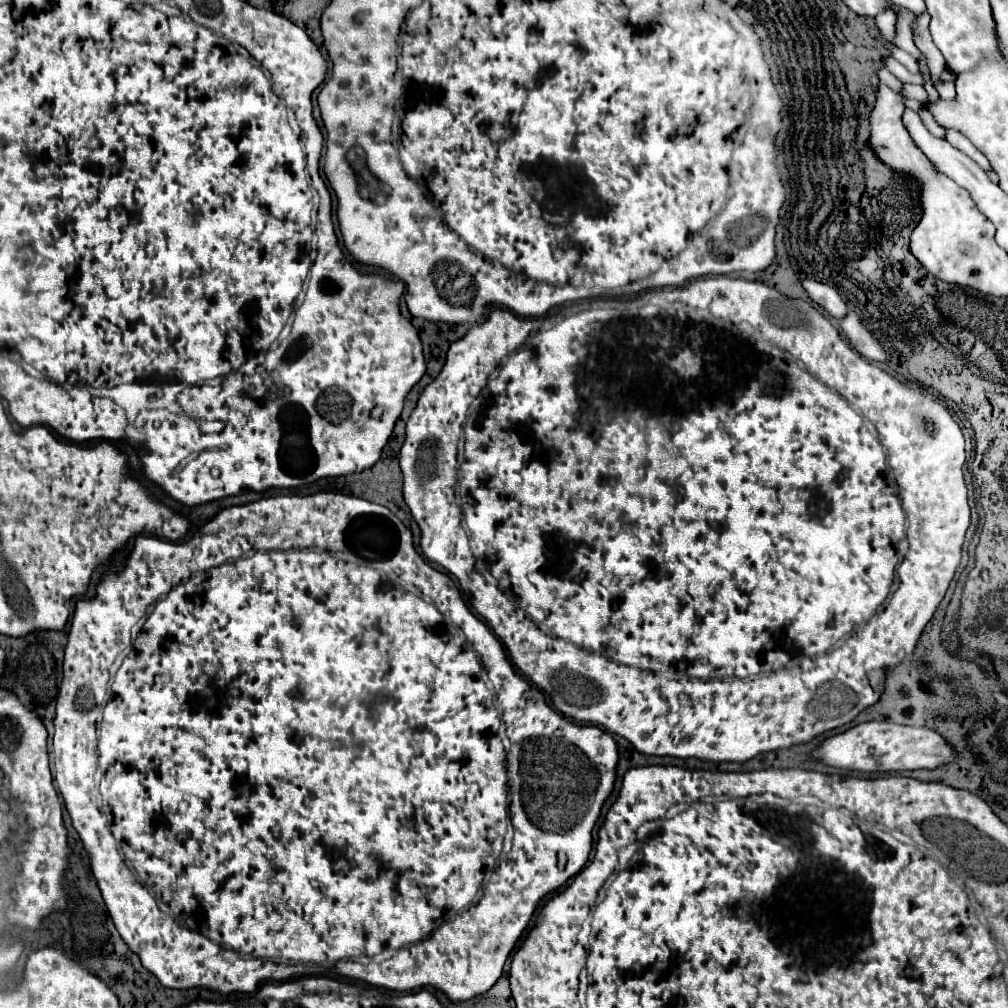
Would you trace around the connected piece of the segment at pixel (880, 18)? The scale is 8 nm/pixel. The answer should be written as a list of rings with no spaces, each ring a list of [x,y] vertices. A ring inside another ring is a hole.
[[[887,11],[887,13],[877,15],[875,23],[877,23],[877,27],[879,28],[882,37],[891,43],[895,43],[895,37],[897,37],[897,29],[895,29],[897,17],[895,17],[893,13]]]

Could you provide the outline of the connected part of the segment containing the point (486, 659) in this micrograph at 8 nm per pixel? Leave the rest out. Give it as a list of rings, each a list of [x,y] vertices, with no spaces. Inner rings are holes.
[[[321,491],[315,495],[277,495],[277,497],[267,497],[267,499],[259,499],[247,505],[237,505],[237,507],[227,507],[221,509],[211,521],[207,521],[203,527],[199,527],[193,537],[185,543],[169,543],[169,541],[157,538],[153,535],[139,535],[133,541],[133,549],[125,559],[123,569],[119,571],[107,571],[103,573],[101,581],[95,587],[95,597],[91,599],[79,599],[75,603],[75,611],[73,611],[73,619],[71,619],[71,629],[67,635],[67,647],[65,647],[65,663],[63,663],[63,681],[59,687],[59,695],[57,695],[57,715],[55,715],[55,737],[53,737],[53,751],[55,751],[55,781],[59,787],[59,793],[63,795],[65,807],[73,819],[73,827],[79,833],[89,857],[91,857],[91,869],[93,875],[99,883],[101,895],[105,899],[107,911],[119,931],[119,935],[125,939],[125,943],[129,945],[129,949],[133,953],[139,955],[143,967],[147,971],[151,971],[159,983],[163,983],[169,989],[209,989],[215,991],[219,995],[231,995],[231,993],[253,993],[259,983],[263,981],[287,981],[293,977],[307,977],[307,975],[323,975],[323,973],[335,973],[341,977],[349,977],[349,979],[359,979],[371,985],[379,985],[379,987],[387,987],[393,991],[411,991],[411,989],[419,989],[419,987],[431,987],[435,991],[441,991],[447,995],[449,1001],[459,1003],[459,1001],[467,1001],[475,995],[481,995],[485,991],[489,991],[497,979],[503,973],[503,965],[505,959],[509,957],[509,953],[515,949],[515,943],[519,941],[519,937],[523,935],[523,931],[529,927],[535,909],[539,905],[539,901],[543,897],[547,897],[549,893],[557,891],[557,887],[565,885],[565,881],[569,881],[569,877],[577,875],[591,851],[591,843],[593,843],[593,827],[599,819],[601,807],[605,803],[605,799],[609,797],[613,783],[615,783],[615,763],[619,759],[619,755],[615,755],[617,751],[617,743],[613,741],[613,737],[609,733],[605,733],[603,729],[595,727],[595,725],[579,725],[567,717],[563,717],[561,713],[553,711],[545,699],[543,693],[537,691],[535,685],[531,685],[529,681],[525,681],[515,667],[509,663],[501,641],[489,631],[489,627],[477,619],[463,603],[459,589],[455,587],[455,581],[447,575],[441,573],[439,569],[431,567],[413,547],[413,535],[411,531],[399,521],[399,517],[395,513],[391,513],[387,507],[353,497],[353,495],[343,495],[343,493],[331,493],[331,491]],[[155,603],[155,609],[151,611],[151,615],[147,617],[147,621],[143,623],[141,633],[135,637],[133,641],[133,651],[125,657],[123,665],[119,667],[119,671],[115,673],[115,681],[111,685],[113,689],[113,697],[105,703],[105,689],[107,689],[107,681],[109,681],[109,665],[117,658],[119,653],[124,652],[132,646],[131,627],[145,615],[147,607]],[[101,715],[101,733],[99,733],[99,741],[97,741],[97,719]],[[97,767],[101,767],[103,777],[99,783],[99,793],[95,791],[96,783],[94,774]],[[507,811],[511,815],[511,823],[515,829],[513,835],[513,847],[511,851],[499,859],[499,867],[497,871],[491,875],[491,879],[485,883],[483,893],[481,893],[481,901],[477,905],[471,905],[465,913],[461,913],[463,907],[467,907],[473,897],[477,895],[477,891],[483,885],[485,873],[487,869],[493,869],[499,853],[501,853],[501,845],[503,845],[503,835],[507,831]]]

